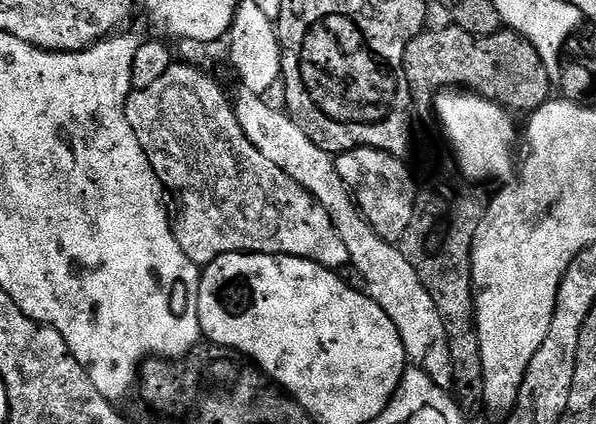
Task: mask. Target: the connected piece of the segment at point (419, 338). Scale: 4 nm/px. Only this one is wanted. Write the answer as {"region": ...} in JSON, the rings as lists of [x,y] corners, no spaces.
{"region":[[[241,90],[238,93],[237,100],[235,96],[237,121],[239,126],[243,126],[243,132],[247,134],[255,150],[259,150],[263,158],[275,162],[279,170],[283,170],[292,180],[299,182],[299,186],[306,188],[325,207],[335,230],[339,230],[339,238],[343,238],[343,246],[347,246],[349,264],[357,267],[358,274],[365,279],[364,291],[383,309],[387,318],[395,322],[395,330],[399,330],[406,357],[416,367],[424,370],[431,382],[443,389],[452,389],[453,367],[447,330],[443,330],[443,318],[439,318],[439,310],[435,310],[431,294],[427,294],[419,274],[415,274],[415,266],[407,262],[396,243],[379,238],[379,234],[375,234],[375,230],[358,210],[343,178],[339,178],[334,157],[315,146],[315,142],[311,142],[304,130],[289,117],[288,111],[280,107],[272,108],[267,102],[268,99],[250,92]]]}

